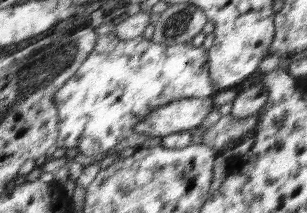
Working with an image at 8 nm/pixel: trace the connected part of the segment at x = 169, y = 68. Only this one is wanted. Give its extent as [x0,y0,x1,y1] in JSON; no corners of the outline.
[54,34,212,157]

